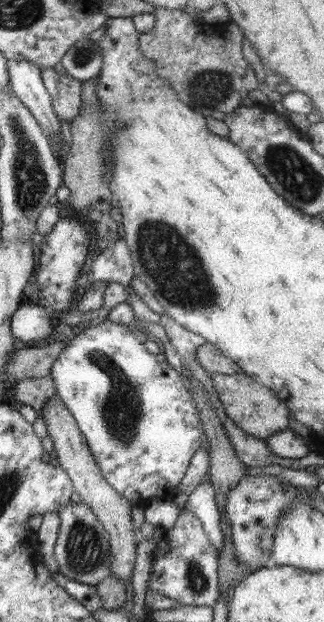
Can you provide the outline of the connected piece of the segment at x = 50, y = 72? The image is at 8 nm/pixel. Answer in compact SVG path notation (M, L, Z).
M54 67L42 69L41 76L51 96L58 121L66 125L72 119L76 119L81 113L83 83Z

